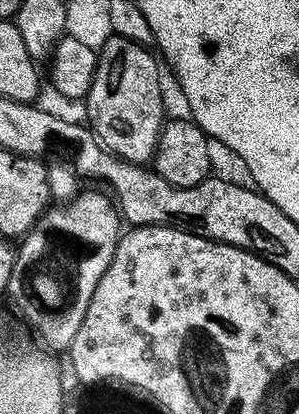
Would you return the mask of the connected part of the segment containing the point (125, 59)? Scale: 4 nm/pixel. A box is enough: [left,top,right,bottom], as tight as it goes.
[85,35,165,166]

